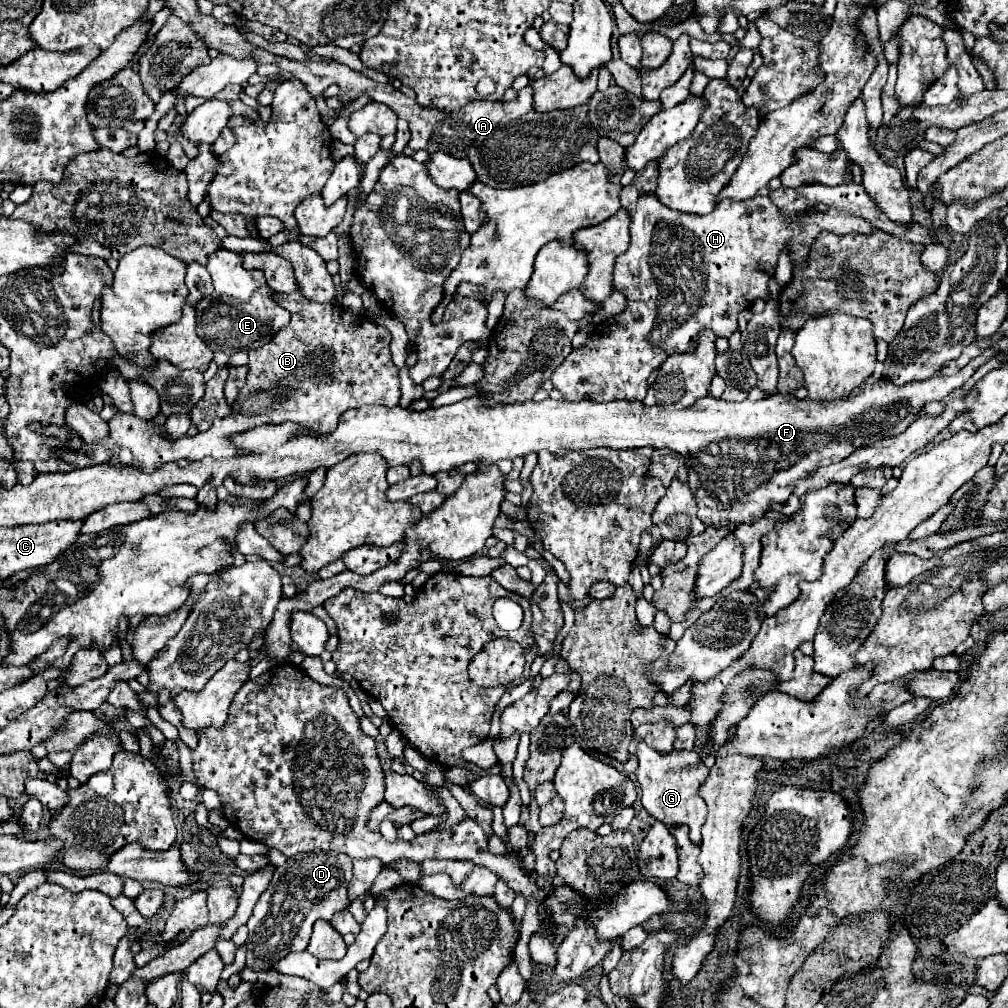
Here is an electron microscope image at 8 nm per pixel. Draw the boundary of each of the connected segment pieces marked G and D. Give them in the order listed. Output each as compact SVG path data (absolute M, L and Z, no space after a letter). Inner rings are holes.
M637 743L637 759L639 767L635 771L637 781L641 783L641 803L643 807L661 823L667 827L685 823L689 825L689 839L693 843L701 841L701 827L705 823L707 807L705 801L699 795L699 787L705 783L709 769L699 763L699 755L695 751L677 751L661 755L659 751L653 751L647 743Z
M325 851L299 853L297 857L289 857L283 867L277 867L269 887L261 893L253 915L247 921L247 967L267 971L271 969L273 961L285 957L289 951L305 951L313 923L317 919L329 921L333 913L343 911L349 905L347 887L351 877L351 859L347 855ZM299 913L303 915L301 927Z

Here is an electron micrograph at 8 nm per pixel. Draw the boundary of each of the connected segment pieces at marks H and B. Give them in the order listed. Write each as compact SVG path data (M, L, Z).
M655 193L641 195L635 203L631 219L631 245L625 255L617 257L613 271L613 289L627 295L627 309L621 315L605 321L593 337L595 343L585 343L585 359L565 359L551 375L553 387L563 395L565 401L641 401L647 393L647 377L673 353L689 353L697 345L697 335L703 329L711 329L717 337L731 337L737 331L737 313L749 309L755 299L765 299L769 289L767 281L775 273L779 251L789 245L791 259L797 263L809 253L811 243L821 231L835 233L871 233L875 227L847 211L827 209L817 211L815 207L805 209L797 221L781 217L779 209L769 197L755 195L747 201L725 199L709 215L685 215L659 203Z
M299 291L289 295L273 293L271 299L291 313L291 321L287 327L277 331L267 345L249 351L249 375L245 387L239 391L239 397L233 403L233 415L215 421L205 433L181 437L171 443L161 437L163 427L153 427L149 421L137 419L135 415L119 413L109 421L111 435L103 439L101 445L111 453L115 447L129 447L135 455L133 465L141 469L179 459L225 459L241 453L227 439L237 431L247 431L267 423L277 425L293 421L315 433L327 433L336 429L339 415L343 415L347 409L365 404L385 407L399 405L401 387L397 379L397 367L391 363L389 347L379 347L379 339L383 343L391 341L391 333L385 327L379 329L379 325L375 325L371 319L355 317L335 303L313 303Z

